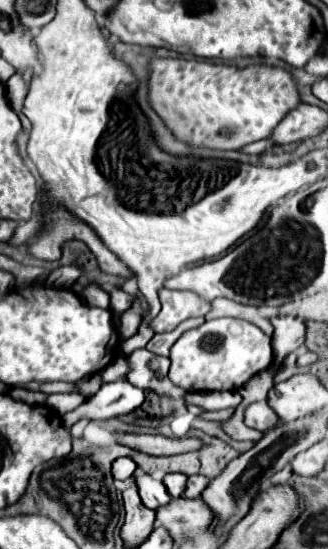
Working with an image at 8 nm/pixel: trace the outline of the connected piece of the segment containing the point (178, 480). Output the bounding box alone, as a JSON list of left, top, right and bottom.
[163,474,187,498]

